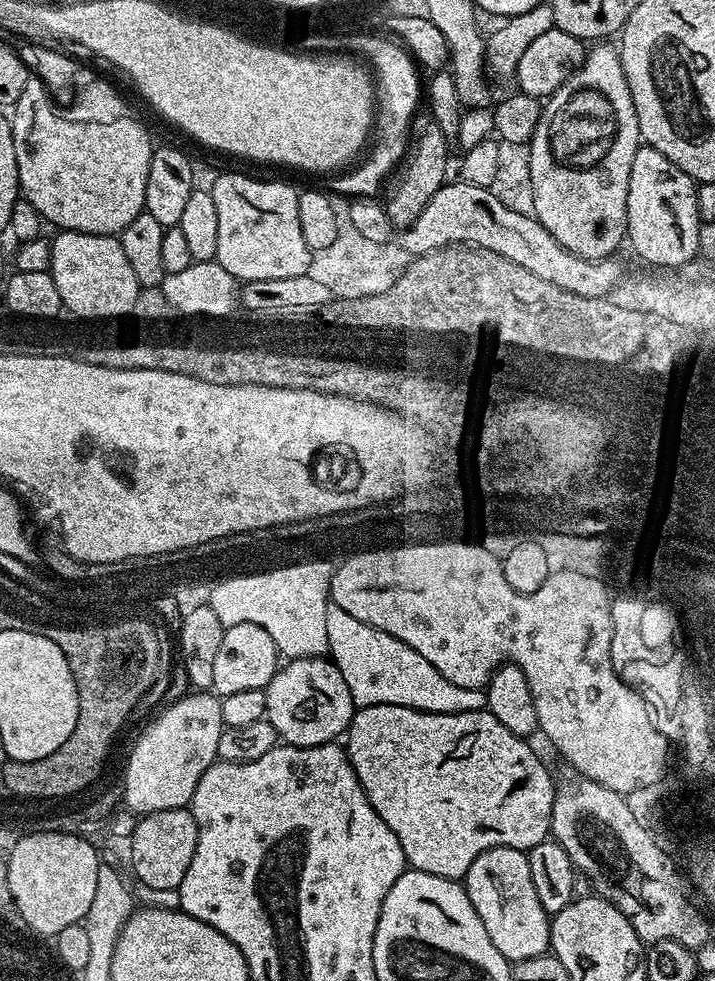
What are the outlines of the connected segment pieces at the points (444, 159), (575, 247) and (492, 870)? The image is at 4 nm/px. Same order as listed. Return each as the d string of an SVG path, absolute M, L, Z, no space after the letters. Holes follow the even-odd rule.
M428 122L420 133L418 131L415 133L404 159L395 168L394 175L387 185L389 188L386 211L393 229L409 228L418 218L418 214L422 214L426 202L430 202L430 198L434 198L436 191L444 187L446 183L444 175L448 172L448 148L450 142L433 122Z
M600 42L595 46L589 47L587 49L587 56L584 59L583 64L580 68L576 69L574 73L572 73L569 78L564 81L564 84L558 86L555 93L552 96L549 96L547 99L543 101L542 111L540 114L540 121L538 122L538 126L534 130L534 134L532 135L532 139L528 141L527 146L529 148L529 156L534 156L534 176L530 176L530 178L534 178L533 184L533 198L534 198L534 215L537 220L540 221L542 226L546 226L546 230L550 230L550 234L554 234L554 238L557 240L559 244L564 246L566 250L580 256L590 258L591 260L600 260L607 259L610 255L613 255L616 247L619 246L620 240L625 239L626 229L622 226L622 222L628 222L628 215L626 214L626 208L622 208L622 202L626 202L626 194L620 194L622 190L618 190L620 186L612 186L614 184L614 180L620 180L620 184L622 184L622 180L626 179L626 168L630 168L632 163L634 162L634 158L630 158L630 156L634 156L637 150L642 147L642 141L640 138L640 131L638 130L638 114L634 114L634 98L630 98L630 86L626 82L626 74L622 70L622 66L620 65L620 53L617 51L615 47L611 48L611 43L608 42ZM598 154L602 154L602 162L598 162L598 168L594 170L594 176L592 176L592 180L590 180L590 190L594 190L594 192L590 192L590 208L588 210L580 210L580 198L582 196L578 196L580 192L584 192L580 186L578 186L578 182L580 182L580 174L574 174L572 178L576 178L576 180L566 180L564 178L564 182L556 182L556 180L562 180L558 174L554 174L554 156L558 158L558 160L562 160L562 162L568 162L568 164L576 164L576 160L578 160L578 156L598 156ZM536 160L542 160L544 162L544 170L548 172L548 176L550 176L550 180L554 180L554 182L544 182L544 176L540 178L540 174L538 172L542 172L542 170L538 170L538 164L536 164Z
M491 848L480 852L462 881L470 902L490 934L490 942L498 946L509 962L543 956L550 948L550 913L538 902L538 890L530 879L527 851L518 848Z

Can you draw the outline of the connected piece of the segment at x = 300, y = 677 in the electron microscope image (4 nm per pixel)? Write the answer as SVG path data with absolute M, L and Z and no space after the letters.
M324 656L302 657L289 659L286 666L277 667L274 678L269 682L265 691L266 718L274 726L277 737L283 743L294 746L318 746L333 743L343 737L352 721L354 705L350 698L350 686L346 686L338 666Z

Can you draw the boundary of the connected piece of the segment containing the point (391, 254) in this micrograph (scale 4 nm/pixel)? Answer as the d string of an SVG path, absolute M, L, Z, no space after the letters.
M337 242L334 246L326 246L325 249L314 252L307 274L314 282L321 283L326 290L330 290L333 297L337 298L370 297L389 290L399 272L407 269L412 259L408 251L394 242L344 243Z

